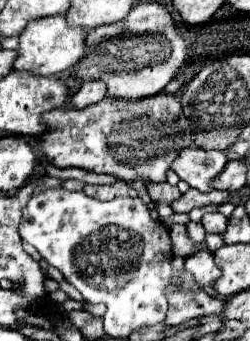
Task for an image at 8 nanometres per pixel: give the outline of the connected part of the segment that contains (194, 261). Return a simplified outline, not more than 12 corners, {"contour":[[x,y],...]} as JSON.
{"contour":[[207,249],[185,259],[185,269],[201,285],[219,277]]}

